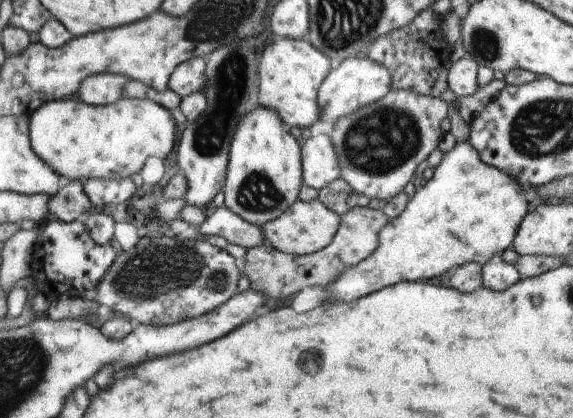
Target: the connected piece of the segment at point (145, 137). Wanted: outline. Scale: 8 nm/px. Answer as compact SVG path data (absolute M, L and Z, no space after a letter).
M64 97L43 102L28 116L30 148L58 176L68 180L123 179L138 173L149 156L164 159L176 142L175 121L158 102L118 97L109 105L92 106Z

